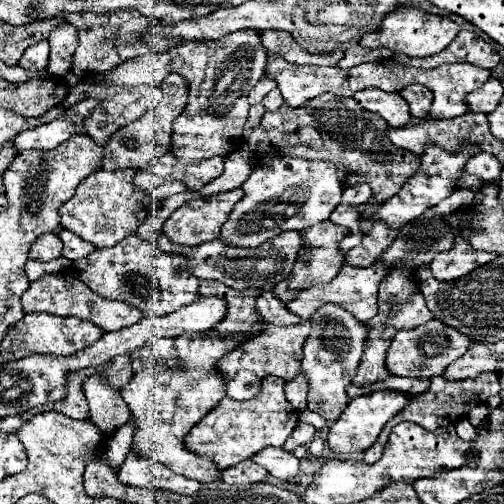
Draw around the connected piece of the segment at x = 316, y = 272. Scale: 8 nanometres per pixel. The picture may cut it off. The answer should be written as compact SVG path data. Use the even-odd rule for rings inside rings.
M322 221L322 223L316 223L316 227L308 227L308 231L302 231L304 247L308 247L308 251L300 253L300 259L296 259L296 263L294 263L294 265L300 267L300 273L290 275L288 279L280 281L274 287L274 295L282 303L288 303L290 299L294 299L298 291L308 289L308 287L318 285L318 283L328 283L338 275L338 271L340 271L340 267L344 265L344 259L346 259L346 253L340 251L340 241L344 239L344 231L348 231L348 229L342 227L342 225L334 225L332 221Z

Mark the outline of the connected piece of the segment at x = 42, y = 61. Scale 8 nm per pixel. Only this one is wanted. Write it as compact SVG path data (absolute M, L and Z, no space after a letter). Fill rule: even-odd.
M46 41L42 43L36 43L32 47L28 47L20 59L20 67L24 67L26 71L44 71L48 69L48 53L50 53L50 47Z

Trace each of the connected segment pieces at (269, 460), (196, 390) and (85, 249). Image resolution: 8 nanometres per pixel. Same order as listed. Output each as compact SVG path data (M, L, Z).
M266 447L264 451L258 451L252 457L254 463L258 463L260 467L264 467L270 475L278 477L278 479L292 479L298 475L298 467L300 467L300 459L296 459L294 455L286 453L284 449L276 449L276 447Z
M196 333L192 337L182 335L174 339L184 369L170 369L164 365L150 367L142 373L136 373L120 393L130 407L134 421L134 441L132 441L134 451L166 465L178 475L196 479L200 483L214 483L220 481L220 471L216 471L216 467L206 457L192 455L184 447L184 437L188 435L188 429L192 429L224 397L226 379L220 377L214 367L224 355L228 355L242 341L246 341L246 337L244 335L218 337L216 333L212 337L200 337L200 335L208 333Z
M62 231L62 233L60 233L60 239L62 239L62 243L64 243L62 255L64 255L66 259L72 259L72 261L74 261L74 259L88 257L90 251L96 249L96 247L92 247L92 243L80 239L80 237L74 235L72 231Z

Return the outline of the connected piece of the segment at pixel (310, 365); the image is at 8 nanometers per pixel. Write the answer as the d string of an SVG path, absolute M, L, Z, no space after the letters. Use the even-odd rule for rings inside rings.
M334 303L320 307L310 323L314 325L314 333L304 345L302 359L302 371L310 381L308 409L322 415L326 421L336 421L350 403L346 395L346 385L352 381L352 375L356 375L366 343L366 333L370 329L366 323L360 323L348 311Z

